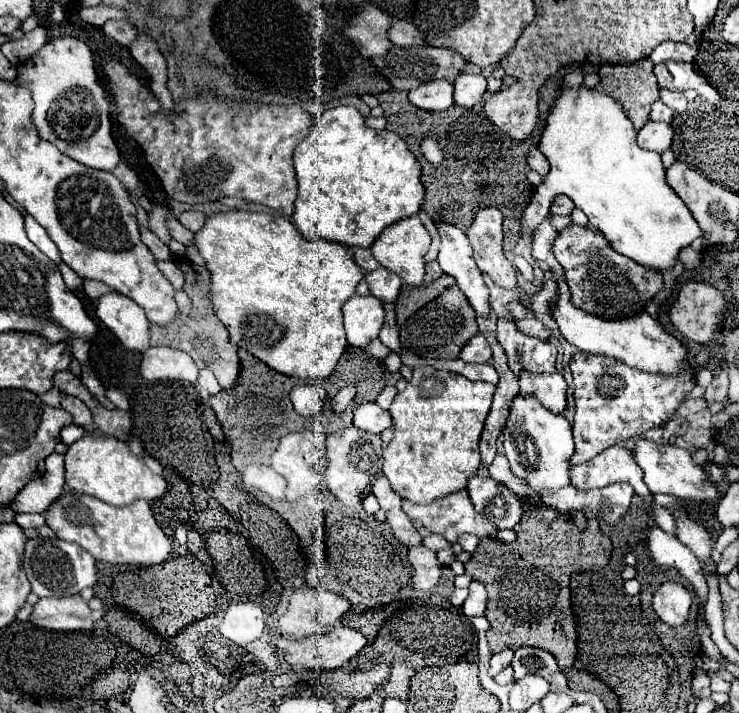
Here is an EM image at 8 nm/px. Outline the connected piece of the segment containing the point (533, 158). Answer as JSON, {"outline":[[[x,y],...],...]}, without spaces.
{"outline":[[[532,147],[532,149],[530,149],[530,153],[528,153],[528,165],[530,165],[532,169],[536,169],[542,177],[550,171],[548,161],[546,161],[546,157],[540,153],[538,147]]]}

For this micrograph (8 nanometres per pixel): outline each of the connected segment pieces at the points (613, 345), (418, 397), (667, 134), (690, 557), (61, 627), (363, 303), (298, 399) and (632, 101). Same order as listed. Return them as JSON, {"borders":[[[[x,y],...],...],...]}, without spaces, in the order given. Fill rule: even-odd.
{"borders":[[[[562,281],[560,289],[558,289],[558,297],[556,297],[554,305],[550,307],[550,315],[556,321],[562,337],[568,343],[576,345],[580,351],[616,357],[616,359],[620,359],[624,363],[630,363],[630,367],[636,367],[640,371],[676,375],[682,369],[688,369],[692,373],[698,373],[698,369],[688,363],[686,347],[676,337],[666,333],[662,329],[662,325],[656,319],[652,319],[646,311],[636,313],[634,317],[628,317],[628,319],[602,319],[602,317],[596,317],[596,315],[586,313],[586,311],[572,305],[570,289],[568,289],[566,281]]],[[[416,367],[408,387],[390,405],[394,425],[382,433],[384,467],[390,487],[414,503],[432,503],[438,497],[464,489],[464,483],[478,473],[478,439],[492,405],[496,387],[470,381],[458,373]]],[[[648,121],[638,131],[638,145],[656,153],[664,153],[672,143],[672,127],[664,121]]],[[[652,523],[648,533],[648,549],[654,561],[678,569],[690,583],[694,583],[694,579],[704,579],[696,555],[686,545],[682,545],[676,537],[670,537],[664,531],[660,531],[656,523]]],[[[68,595],[60,599],[38,599],[30,615],[30,623],[40,629],[74,633],[92,629],[90,607],[80,595]]],[[[352,295],[342,305],[346,339],[352,347],[366,347],[370,341],[378,337],[378,331],[384,323],[384,307],[382,301],[372,295]]],[[[292,379],[292,393],[290,393],[290,401],[296,409],[296,413],[300,413],[304,419],[312,419],[316,415],[322,413],[324,409],[324,401],[326,401],[326,391],[320,385],[298,385],[298,379]]],[[[646,57],[632,65],[602,65],[598,69],[602,81],[594,89],[618,99],[636,131],[648,121],[650,105],[660,95],[652,67],[652,61]]]]}

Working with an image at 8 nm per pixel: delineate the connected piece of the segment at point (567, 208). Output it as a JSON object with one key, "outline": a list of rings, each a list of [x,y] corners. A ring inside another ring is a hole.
{"outline":[[[560,195],[560,197],[556,197],[556,203],[552,203],[552,207],[550,207],[550,213],[570,215],[570,213],[572,213],[572,209],[574,209],[574,203],[572,203],[568,197]]]}

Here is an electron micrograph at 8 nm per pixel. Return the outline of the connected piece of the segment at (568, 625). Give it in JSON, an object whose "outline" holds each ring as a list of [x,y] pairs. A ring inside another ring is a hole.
{"outline":[[[558,513],[552,523],[544,519],[536,519],[530,515],[522,517],[514,527],[514,533],[520,535],[516,541],[504,545],[498,539],[480,539],[478,549],[472,553],[470,561],[464,565],[466,573],[480,583],[484,583],[488,591],[488,621],[492,631],[488,631],[488,643],[492,653],[500,653],[504,649],[520,649],[520,647],[540,647],[552,651],[558,657],[562,669],[574,665],[576,659],[576,623],[570,607],[570,577],[574,573],[574,555],[576,555],[576,531],[584,535],[584,529],[578,529],[574,519],[566,513]]]}

